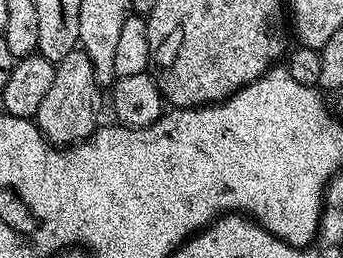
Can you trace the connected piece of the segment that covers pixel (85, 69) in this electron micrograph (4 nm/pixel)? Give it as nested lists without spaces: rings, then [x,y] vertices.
[[[81,50],[65,54],[55,64],[53,86],[49,86],[49,94],[41,102],[37,113],[40,132],[52,145],[71,146],[82,142],[96,131],[95,111],[99,108],[100,81],[95,79],[93,62]]]

